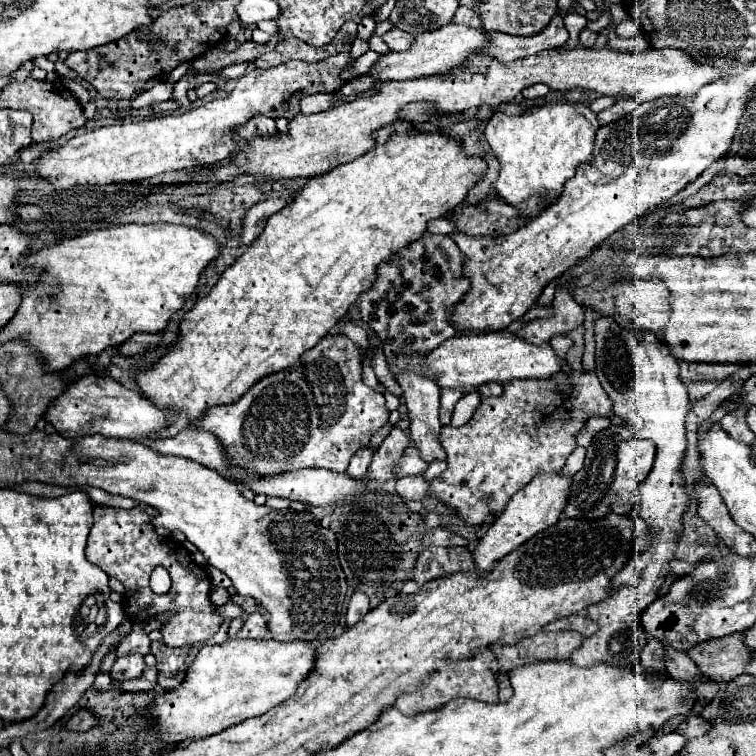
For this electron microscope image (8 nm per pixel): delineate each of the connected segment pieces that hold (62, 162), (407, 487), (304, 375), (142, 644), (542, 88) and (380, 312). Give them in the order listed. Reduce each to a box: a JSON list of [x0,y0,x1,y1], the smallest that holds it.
[[37,53,355,189],[397,475,429,501],[199,335,389,475],[115,623,151,655],[521,83,551,99],[359,235,471,365]]

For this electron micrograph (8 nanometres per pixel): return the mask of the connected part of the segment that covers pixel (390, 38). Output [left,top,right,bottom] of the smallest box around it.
[383,27,415,51]

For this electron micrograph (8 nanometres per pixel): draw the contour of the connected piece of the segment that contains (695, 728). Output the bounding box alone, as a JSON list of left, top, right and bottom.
[677,715,709,737]

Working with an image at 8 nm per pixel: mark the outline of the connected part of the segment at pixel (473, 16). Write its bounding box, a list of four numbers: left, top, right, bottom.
[453,7,481,27]

